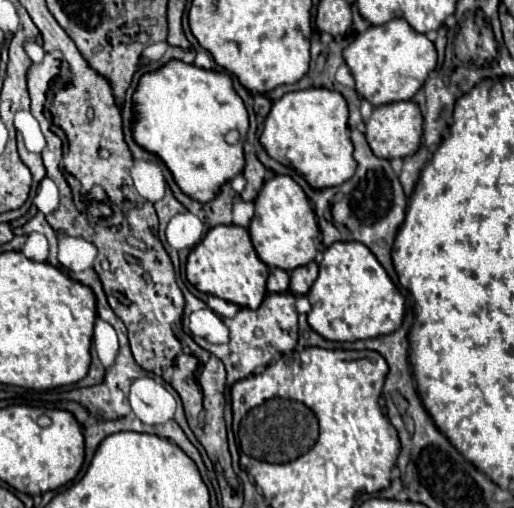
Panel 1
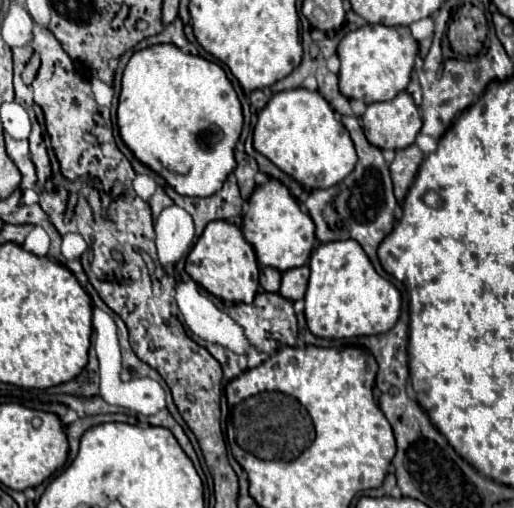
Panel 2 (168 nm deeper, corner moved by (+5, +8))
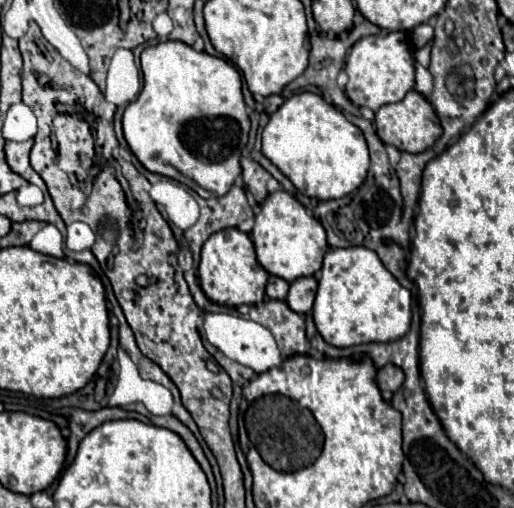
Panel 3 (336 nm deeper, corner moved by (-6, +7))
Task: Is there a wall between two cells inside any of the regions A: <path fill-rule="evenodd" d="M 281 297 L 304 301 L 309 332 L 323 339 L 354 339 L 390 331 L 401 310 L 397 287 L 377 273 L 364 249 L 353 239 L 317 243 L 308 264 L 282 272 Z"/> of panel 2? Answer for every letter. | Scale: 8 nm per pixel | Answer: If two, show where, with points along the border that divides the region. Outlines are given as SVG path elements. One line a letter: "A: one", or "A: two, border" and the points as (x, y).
A: two, border (308, 264), (309, 276), (304, 298)

